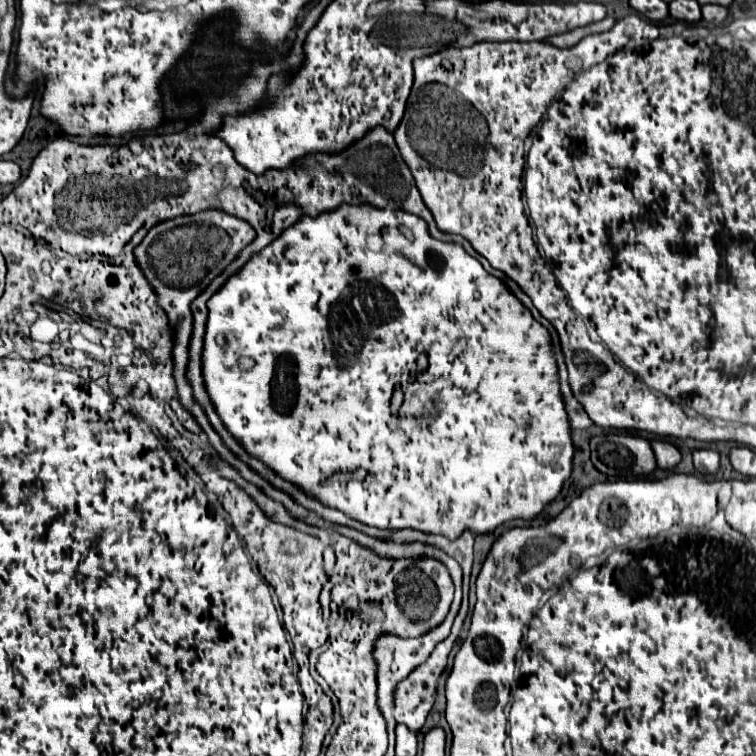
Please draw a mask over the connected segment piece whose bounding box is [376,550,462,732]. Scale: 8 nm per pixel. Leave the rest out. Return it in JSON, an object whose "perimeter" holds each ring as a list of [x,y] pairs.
{"perimeter":[[[442,550],[434,552],[432,556],[440,556],[440,562],[448,568],[448,572],[450,572],[450,576],[452,576],[452,580],[454,580],[454,586],[456,586],[456,594],[454,594],[454,602],[452,602],[452,608],[450,608],[446,620],[444,620],[438,628],[430,630],[426,636],[422,636],[422,638],[412,638],[412,640],[402,640],[402,638],[390,636],[390,640],[382,640],[382,644],[378,644],[378,646],[380,646],[378,652],[376,652],[376,660],[378,660],[378,706],[382,708],[382,714],[386,716],[388,732],[394,732],[394,728],[396,728],[396,720],[394,720],[394,692],[396,692],[398,684],[400,684],[402,680],[406,680],[408,674],[418,668],[418,664],[424,664],[424,662],[430,658],[430,654],[432,654],[432,650],[436,648],[438,642],[442,642],[444,638],[450,636],[452,622],[454,622],[454,618],[456,618],[456,614],[458,614],[458,608],[460,608],[460,602],[462,602],[462,590],[460,590],[460,584],[462,584],[462,570],[458,568],[458,562],[456,562],[454,558],[444,556]]]}

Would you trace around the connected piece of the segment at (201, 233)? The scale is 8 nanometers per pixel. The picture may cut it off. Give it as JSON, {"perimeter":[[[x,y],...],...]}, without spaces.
{"perimeter":[[[200,210],[196,214],[178,216],[156,224],[156,238],[152,240],[148,254],[158,256],[154,268],[166,268],[166,288],[190,296],[190,302],[210,284],[210,280],[230,264],[238,252],[254,240],[256,232],[246,220],[226,214],[222,210]]]}

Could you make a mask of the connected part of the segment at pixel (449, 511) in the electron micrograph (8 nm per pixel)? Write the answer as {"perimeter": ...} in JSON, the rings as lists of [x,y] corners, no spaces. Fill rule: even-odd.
{"perimeter":[[[342,204],[342,208],[322,212],[314,218],[304,214],[294,226],[286,228],[278,240],[252,254],[252,258],[224,282],[206,306],[208,320],[202,348],[202,378],[214,410],[232,438],[280,478],[300,486],[306,496],[344,512],[352,520],[382,530],[414,528],[424,534],[440,534],[448,540],[458,540],[466,530],[480,536],[508,520],[534,520],[540,516],[562,492],[564,482],[572,474],[576,448],[558,384],[558,366],[548,330],[534,320],[530,310],[518,302],[510,288],[500,278],[490,276],[482,264],[462,248],[462,244],[448,244],[432,238],[426,222],[410,212],[374,208],[372,204]],[[422,352],[428,356],[428,368],[410,382],[410,374],[416,370],[416,358]],[[244,356],[254,360],[250,370],[240,368],[240,358]],[[398,384],[404,390],[404,402],[398,416],[394,416],[390,410],[390,396]],[[356,468],[366,468],[368,474],[350,482],[332,478],[336,472],[352,472]]]}

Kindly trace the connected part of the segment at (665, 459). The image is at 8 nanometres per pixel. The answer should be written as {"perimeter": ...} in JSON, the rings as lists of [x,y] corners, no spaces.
{"perimeter":[[[654,440],[652,448],[654,448],[654,454],[656,454],[656,462],[662,470],[670,470],[670,468],[678,466],[680,460],[682,460],[680,450],[666,440]]]}

